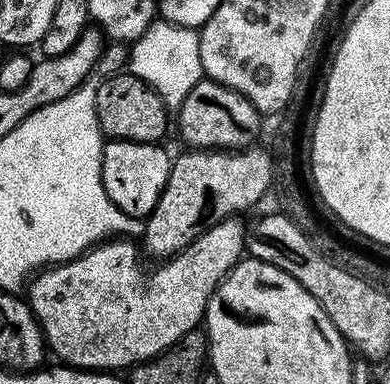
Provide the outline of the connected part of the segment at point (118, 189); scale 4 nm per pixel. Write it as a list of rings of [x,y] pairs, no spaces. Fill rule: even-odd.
[[[108,140],[102,154],[102,186],[118,206],[131,216],[147,218],[159,200],[170,176],[173,157],[160,144],[139,144],[129,140]]]

